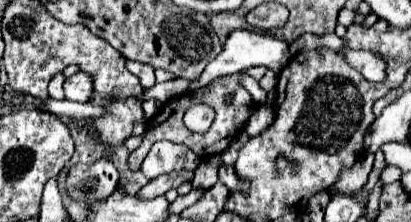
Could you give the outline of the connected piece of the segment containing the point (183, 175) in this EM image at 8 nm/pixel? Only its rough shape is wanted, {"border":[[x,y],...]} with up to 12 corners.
{"border":[[192,172],[164,174],[150,180],[136,196],[150,200],[192,180]]}

